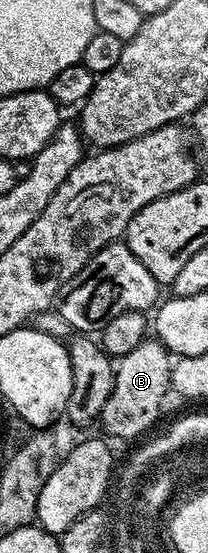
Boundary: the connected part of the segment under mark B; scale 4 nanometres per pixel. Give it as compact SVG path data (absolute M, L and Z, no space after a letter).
M146 338L135 350L116 361L111 398L107 398L107 406L103 406L99 417L99 425L106 432L104 435L114 436L117 440L144 437L144 432L160 418L165 395L170 395L170 392L171 353L160 340Z

